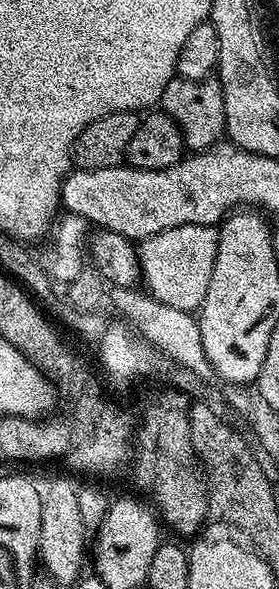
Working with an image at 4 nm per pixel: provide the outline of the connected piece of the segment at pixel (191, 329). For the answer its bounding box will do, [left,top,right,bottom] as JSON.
[105,285,214,380]

